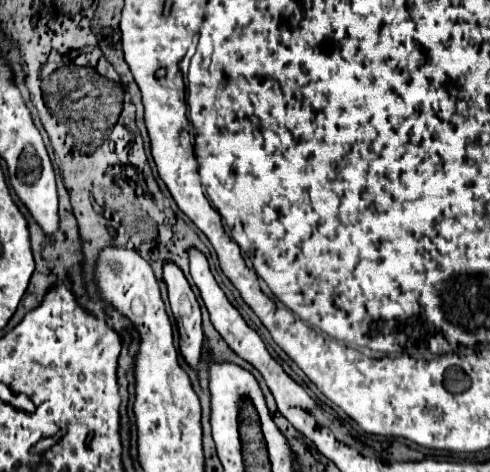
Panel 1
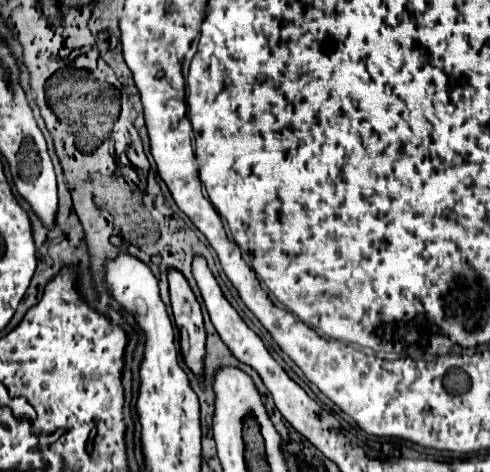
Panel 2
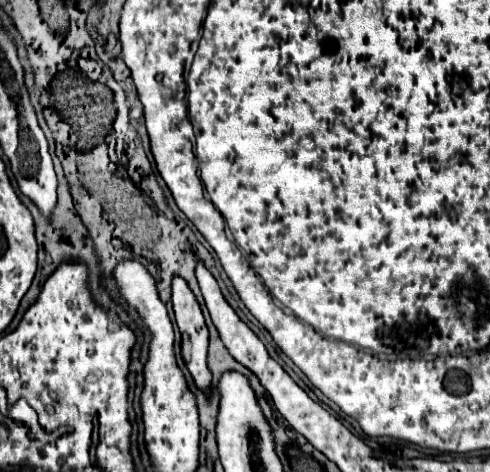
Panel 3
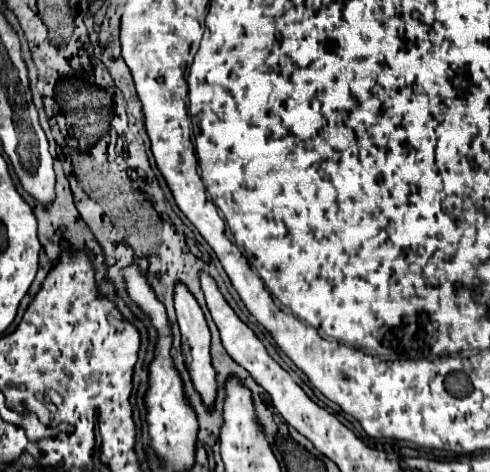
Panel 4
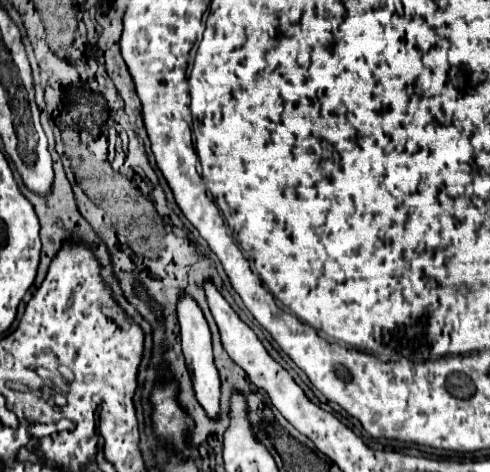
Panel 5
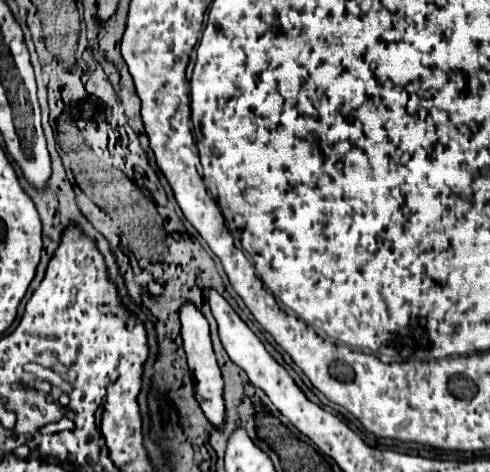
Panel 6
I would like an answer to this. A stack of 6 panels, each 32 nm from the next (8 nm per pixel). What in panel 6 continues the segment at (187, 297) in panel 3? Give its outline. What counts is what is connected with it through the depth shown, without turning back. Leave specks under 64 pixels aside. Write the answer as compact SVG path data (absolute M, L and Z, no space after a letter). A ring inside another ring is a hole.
M184 304L182 306L180 322L182 322L182 340L184 340L184 350L186 350L186 356L188 356L188 366L190 366L192 376L194 376L196 400L198 400L202 412L206 414L206 418L212 420L212 426L214 428L222 428L226 424L226 406L224 406L224 398L222 398L224 380L222 380L220 366L218 366L214 350L212 350L208 322L206 322L202 312L194 304Z

